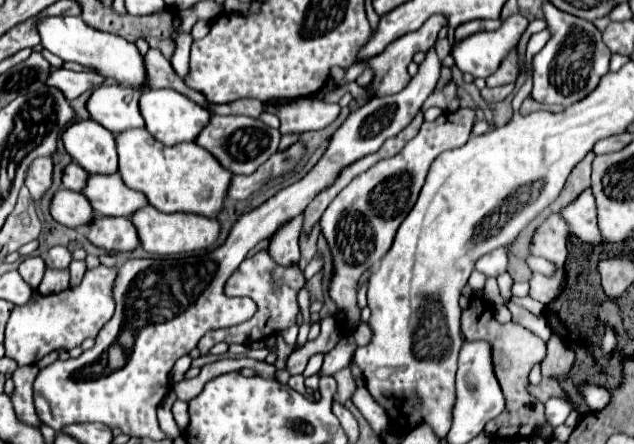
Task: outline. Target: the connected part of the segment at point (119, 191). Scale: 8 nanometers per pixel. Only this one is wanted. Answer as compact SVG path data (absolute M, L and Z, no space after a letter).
M118 173L114 175L90 175L84 195L92 203L96 215L104 217L130 217L140 207L150 205L144 195L126 187Z

